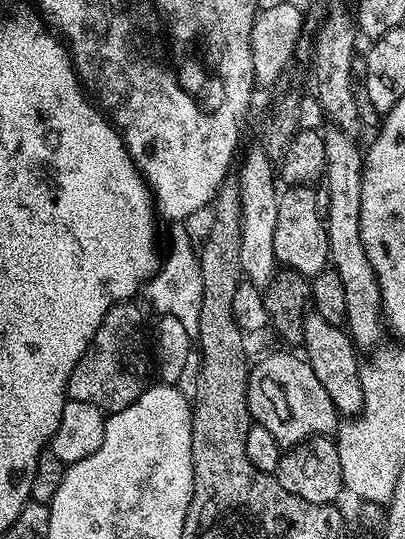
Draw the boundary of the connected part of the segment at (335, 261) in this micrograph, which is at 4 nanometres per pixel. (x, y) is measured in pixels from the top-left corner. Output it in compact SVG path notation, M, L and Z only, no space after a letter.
M332 126L326 127L323 132L323 146L327 146L327 162L325 163L325 184L326 196L323 196L323 219L327 230L327 242L329 243L329 264L332 271L339 274L343 281L343 298L347 301L347 314L345 315L344 327L347 329L350 338L358 349L373 350L378 347L381 340L381 328L383 332L383 313L381 310L381 291L379 282L371 262L367 258L367 250L363 246L361 237L361 207L363 206L363 170L365 162L361 150L357 150L353 142L354 137L342 128Z

